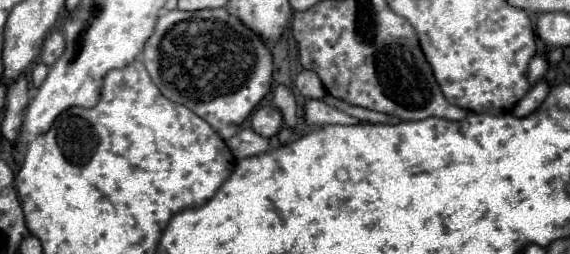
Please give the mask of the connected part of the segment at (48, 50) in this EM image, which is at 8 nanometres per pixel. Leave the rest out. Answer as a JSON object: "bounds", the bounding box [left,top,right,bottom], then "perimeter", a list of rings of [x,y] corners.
{"bounds":[41,30,63,66],"perimeter":[[[53,30],[49,32],[49,36],[45,38],[43,42],[43,48],[41,48],[41,62],[51,66],[55,62],[55,58],[59,58],[59,54],[63,54],[63,34],[59,30]]]}

